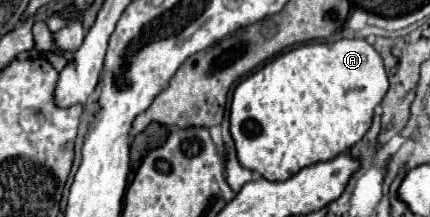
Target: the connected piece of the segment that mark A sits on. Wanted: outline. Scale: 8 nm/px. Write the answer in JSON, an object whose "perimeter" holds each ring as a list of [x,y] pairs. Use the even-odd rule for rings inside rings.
{"perimeter":[[[339,39],[335,43],[309,43],[287,51],[247,79],[243,79],[231,101],[231,135],[239,163],[259,171],[269,181],[285,181],[305,167],[329,161],[353,147],[369,131],[375,107],[383,101],[389,79],[381,55],[365,39]]]}

